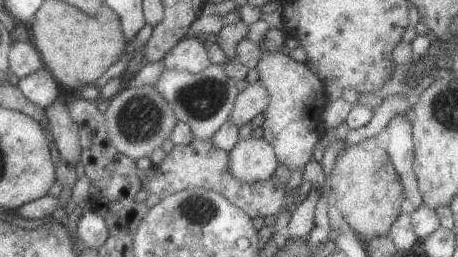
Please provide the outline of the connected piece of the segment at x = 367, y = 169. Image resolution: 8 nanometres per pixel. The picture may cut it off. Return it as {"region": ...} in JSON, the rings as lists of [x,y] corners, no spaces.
{"region":[[[372,137],[354,146],[346,146],[335,159],[330,186],[335,206],[361,239],[389,236],[392,224],[402,213],[405,196],[398,172],[384,144]]]}

